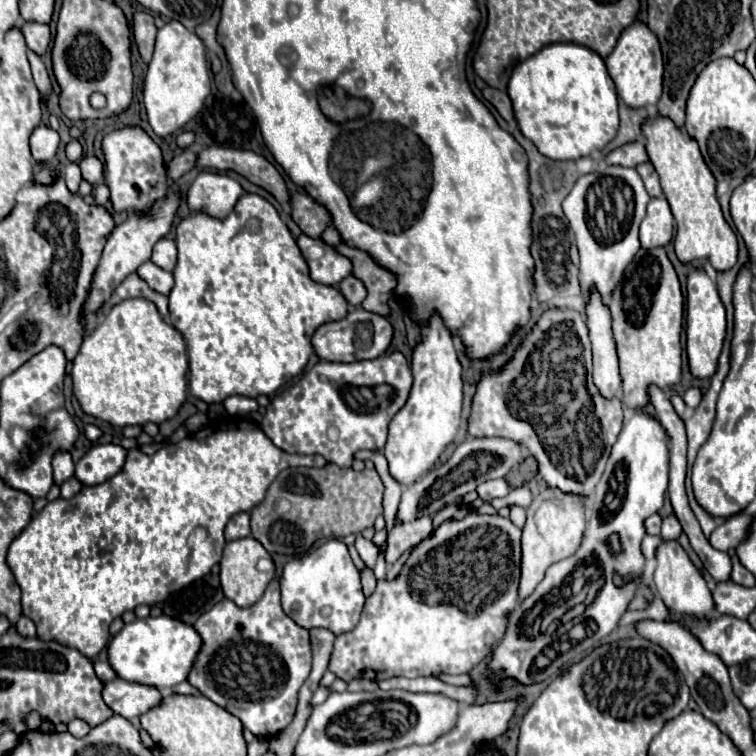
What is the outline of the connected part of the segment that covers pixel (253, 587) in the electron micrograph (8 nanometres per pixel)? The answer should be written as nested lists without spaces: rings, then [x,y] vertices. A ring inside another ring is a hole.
[[[244,537],[244,539],[236,539],[226,543],[224,547],[224,555],[220,561],[220,583],[224,589],[224,595],[234,601],[238,607],[250,607],[254,605],[266,591],[268,583],[274,579],[274,573],[264,573],[256,569],[258,559],[270,559],[268,551],[262,547],[260,541],[256,541],[254,537]]]

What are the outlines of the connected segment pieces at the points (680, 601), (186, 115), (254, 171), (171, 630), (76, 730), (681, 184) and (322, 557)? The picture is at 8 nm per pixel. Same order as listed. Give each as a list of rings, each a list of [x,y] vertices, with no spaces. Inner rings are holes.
[[[678,541],[662,543],[656,551],[656,559],[658,559],[658,567],[654,571],[654,589],[662,597],[668,611],[674,613],[674,615],[680,615],[680,617],[692,617],[692,619],[708,621],[714,613],[712,591],[708,589],[704,577],[692,565],[692,561],[688,559],[688,555],[680,547],[680,543]]]
[[[168,21],[158,29],[152,61],[144,79],[144,105],[150,127],[160,137],[178,133],[204,105],[210,93],[210,77],[206,67],[206,45],[204,41],[186,29],[180,21]]]
[[[208,147],[198,153],[198,165],[218,169],[218,171],[234,171],[234,173],[246,177],[250,183],[272,193],[274,199],[282,205],[288,203],[288,199],[290,199],[284,179],[280,177],[276,167],[272,163],[268,163],[262,155],[256,155],[254,151]]]
[[[166,615],[146,617],[124,625],[120,633],[110,639],[108,663],[120,679],[162,691],[186,681],[188,669],[192,669],[192,661],[196,661],[196,649],[200,649],[200,637],[196,637],[190,625]]]
[[[72,719],[68,723],[68,731],[74,735],[74,737],[84,737],[88,731],[90,731],[90,725],[82,719]]]
[[[656,117],[648,125],[644,125],[644,135],[650,163],[660,175],[664,195],[676,219],[678,229],[674,247],[678,259],[684,263],[690,263],[692,259],[704,259],[716,271],[730,269],[738,257],[738,241],[722,215],[720,203],[714,195],[716,179],[704,165],[696,141],[692,141],[684,131],[676,129],[676,125],[672,125],[672,121],[668,121],[666,117]]]
[[[330,539],[304,557],[288,561],[280,577],[280,589],[284,613],[304,629],[324,627],[334,635],[342,635],[358,625],[364,607],[360,573],[352,563],[346,545],[338,539]]]

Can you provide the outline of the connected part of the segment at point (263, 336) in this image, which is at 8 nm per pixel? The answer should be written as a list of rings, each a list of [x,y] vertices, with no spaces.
[[[244,193],[238,199],[234,211],[224,221],[218,221],[218,219],[208,217],[204,213],[194,213],[194,215],[186,217],[176,227],[176,247],[178,247],[178,261],[176,261],[176,267],[172,271],[174,287],[168,293],[170,323],[184,335],[186,345],[188,345],[188,357],[190,357],[190,393],[194,397],[202,399],[204,403],[222,403],[226,397],[232,397],[232,395],[244,395],[244,397],[256,399],[258,395],[272,395],[272,393],[276,393],[282,385],[286,385],[292,377],[302,373],[302,369],[306,367],[308,357],[312,355],[312,343],[310,343],[312,333],[322,323],[338,321],[340,317],[344,317],[344,313],[348,313],[348,305],[344,305],[344,297],[340,297],[340,293],[336,293],[334,287],[320,285],[320,283],[310,279],[306,261],[304,261],[304,257],[302,257],[294,237],[290,235],[288,227],[282,223],[282,219],[276,213],[276,209],[264,197],[260,197],[260,195]]]

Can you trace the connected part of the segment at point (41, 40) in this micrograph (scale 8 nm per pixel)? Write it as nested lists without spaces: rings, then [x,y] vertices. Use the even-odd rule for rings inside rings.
[[[22,21],[20,25],[20,31],[26,39],[26,45],[38,53],[38,55],[44,55],[48,43],[50,43],[50,29],[46,23],[36,23],[36,21]]]

